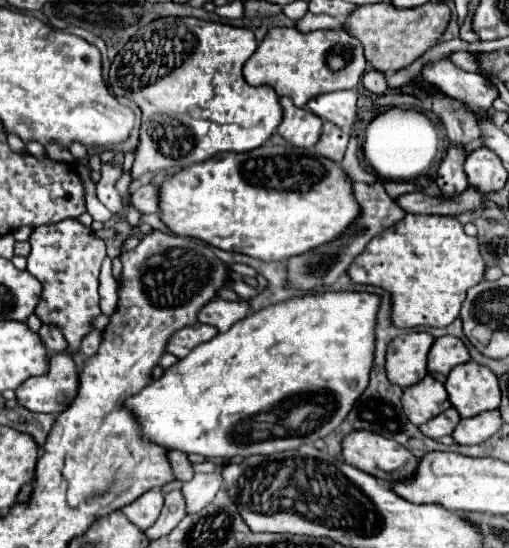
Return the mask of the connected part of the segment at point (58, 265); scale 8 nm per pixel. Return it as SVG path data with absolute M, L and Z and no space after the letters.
M62 220L58 224L34 228L28 242L32 252L28 256L26 270L44 286L36 314L44 324L56 324L68 340L68 350L74 352L80 348L82 336L90 332L90 320L100 314L98 274L106 256L104 240L76 220Z

